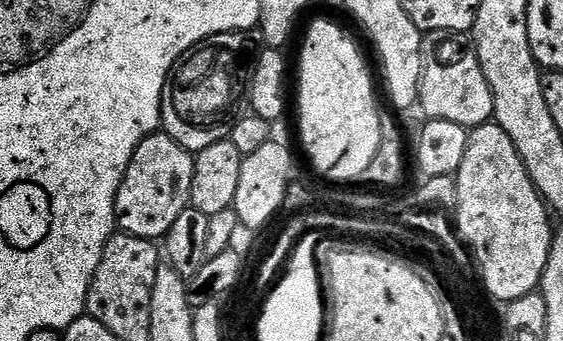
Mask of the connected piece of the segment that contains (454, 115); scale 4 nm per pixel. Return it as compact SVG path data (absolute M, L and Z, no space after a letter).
M473 51L454 52L451 56L427 55L422 61L422 85L418 88L418 104L431 120L456 122L468 130L479 128L482 124L491 123L494 115L492 90L484 78Z

